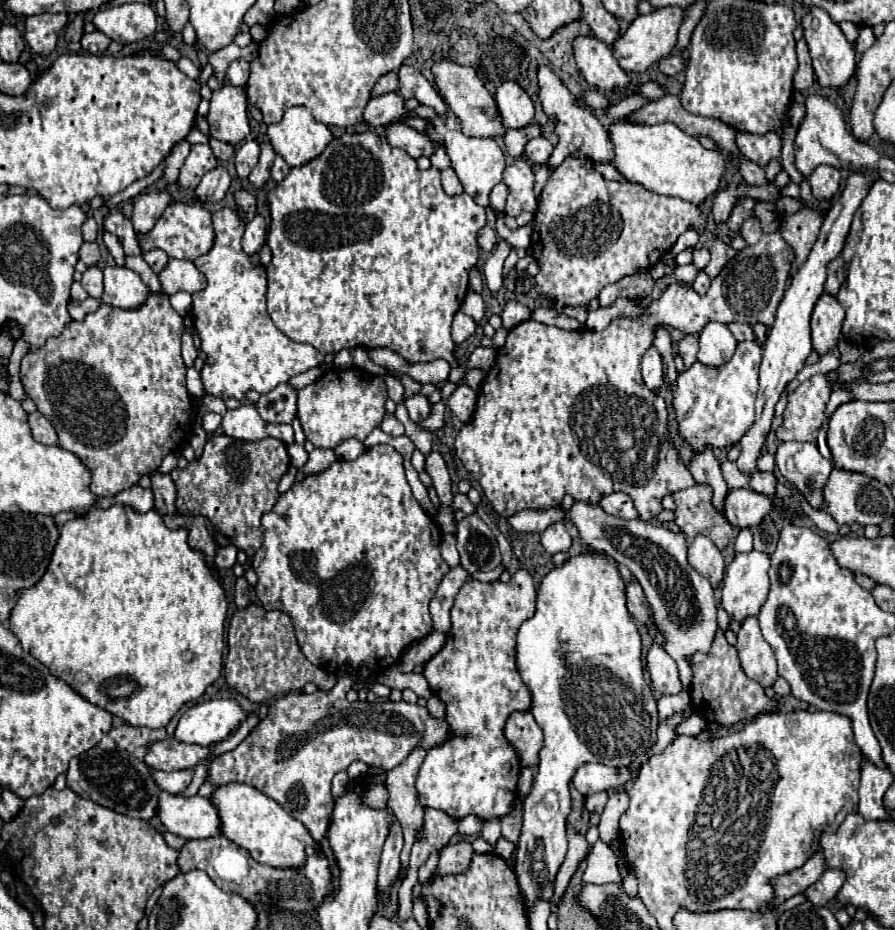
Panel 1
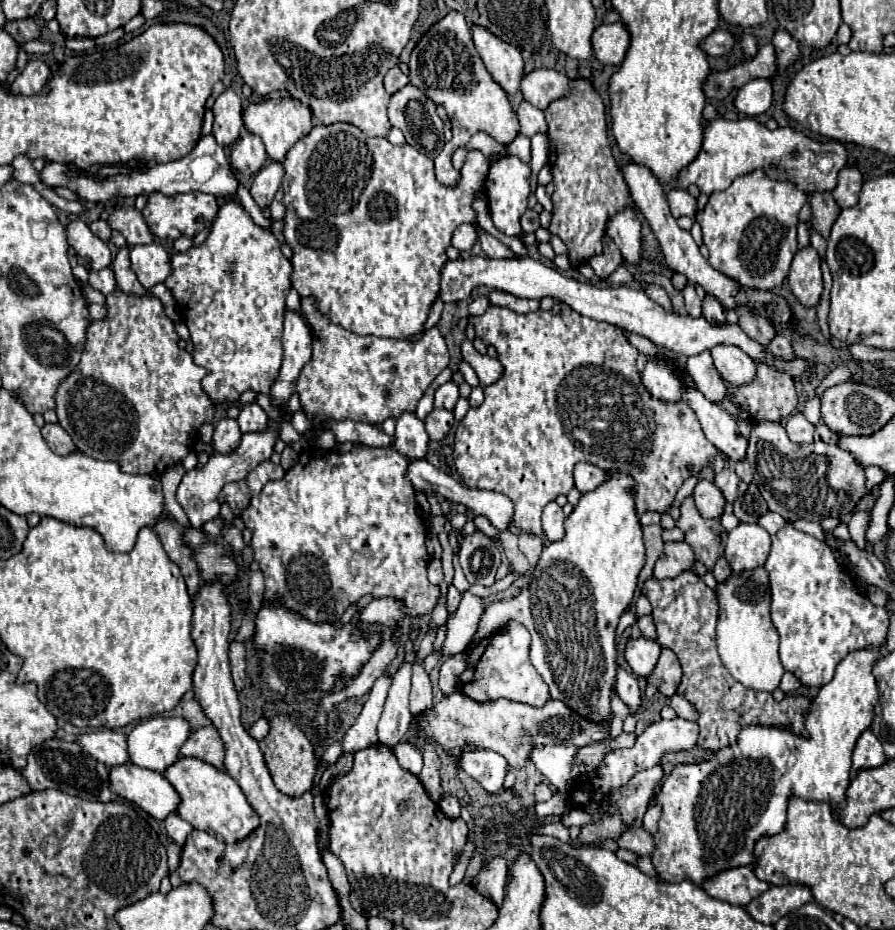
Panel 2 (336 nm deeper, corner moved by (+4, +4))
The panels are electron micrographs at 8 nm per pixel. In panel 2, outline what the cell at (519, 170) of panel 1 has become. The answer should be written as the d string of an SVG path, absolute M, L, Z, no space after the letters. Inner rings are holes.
M514 155L500 157L496 163L490 165L490 173L486 177L486 197L488 197L488 209L492 215L492 221L498 231L504 235L520 235L520 217L528 209L526 199L530 193L530 179L532 179L532 167L530 163L520 161Z

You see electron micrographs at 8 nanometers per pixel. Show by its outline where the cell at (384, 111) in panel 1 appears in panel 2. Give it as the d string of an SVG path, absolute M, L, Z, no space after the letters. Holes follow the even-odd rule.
M406 85L402 87L400 91L396 91L392 97L390 97L390 103L388 103L388 119L392 123L392 127L398 127L406 141L416 149L420 151L422 155L430 157L430 159L436 159L438 153L444 149L444 129L442 129L442 119L436 115L436 105L414 85Z

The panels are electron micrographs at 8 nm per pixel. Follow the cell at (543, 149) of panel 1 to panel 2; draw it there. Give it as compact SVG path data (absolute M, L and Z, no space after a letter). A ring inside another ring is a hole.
M448 13L430 31L426 31L426 35L414 47L408 65L410 65L408 77L412 85L424 91L426 97L430 97L436 105L442 103L452 123L454 137L444 145L442 153L434 159L436 179L440 183L456 185L460 173L452 167L450 157L454 149L468 143L468 139L474 133L484 131L492 139L496 139L500 145L510 145L520 135L520 123L518 123L516 113L512 111L508 95L492 79L482 59L478 57L474 41L472 41L472 31L466 19L462 17L462 13Z

